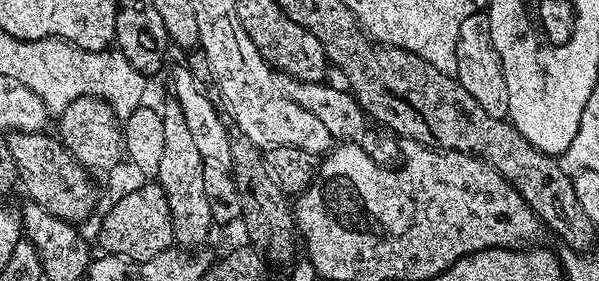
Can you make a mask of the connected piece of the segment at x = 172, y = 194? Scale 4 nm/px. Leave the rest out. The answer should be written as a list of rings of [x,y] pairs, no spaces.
[[[167,100],[161,104],[160,111],[164,122],[165,143],[156,181],[168,200],[175,243],[182,248],[198,248],[209,236],[210,226],[212,227],[208,200],[204,197],[204,168],[207,163],[203,162],[196,149],[196,140],[188,129],[188,120],[184,120],[180,104]]]

